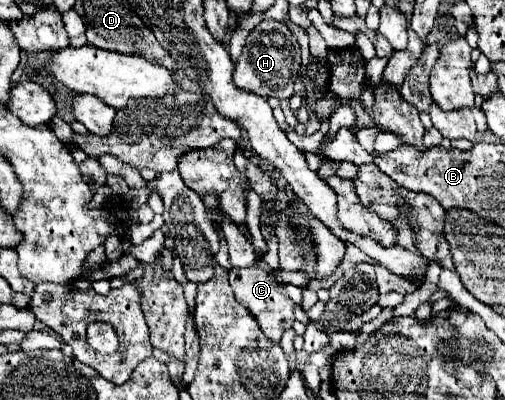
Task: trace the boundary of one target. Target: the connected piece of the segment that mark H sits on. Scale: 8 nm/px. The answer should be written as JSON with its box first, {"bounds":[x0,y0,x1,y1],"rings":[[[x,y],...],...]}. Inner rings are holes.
{"bounds":[233,20,301,100],"rings":[[[263,20],[249,36],[241,56],[235,62],[233,84],[239,90],[247,90],[259,96],[275,96],[279,100],[293,96],[295,78],[301,68],[301,52],[293,32],[275,20]]]}

